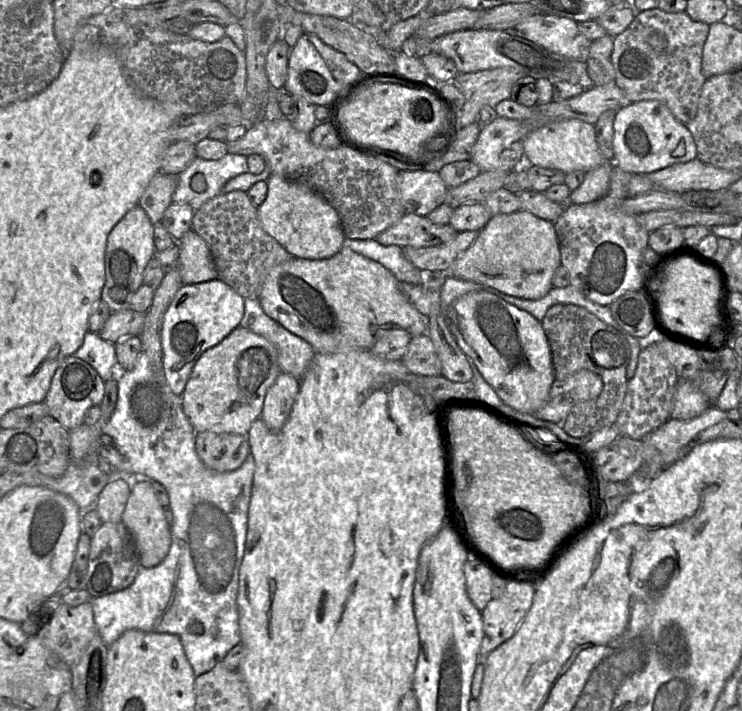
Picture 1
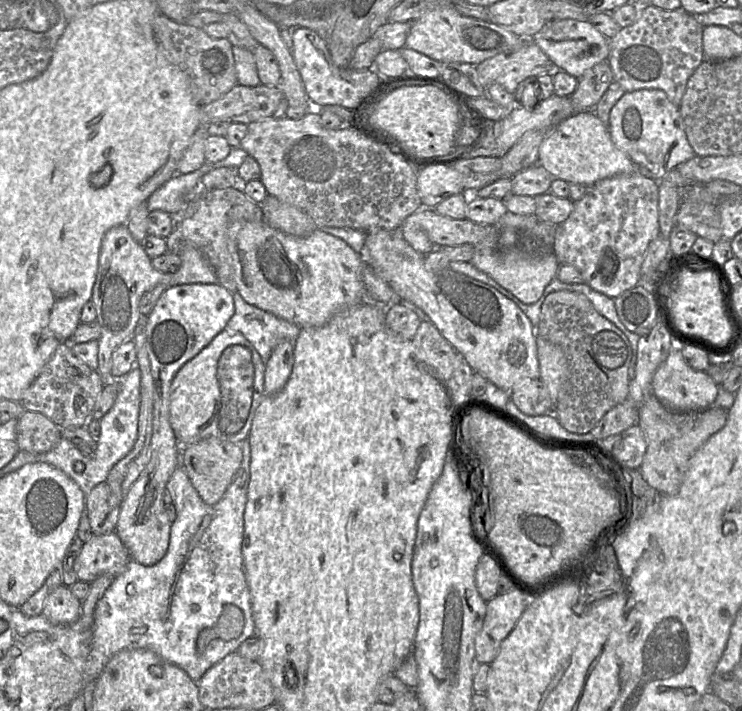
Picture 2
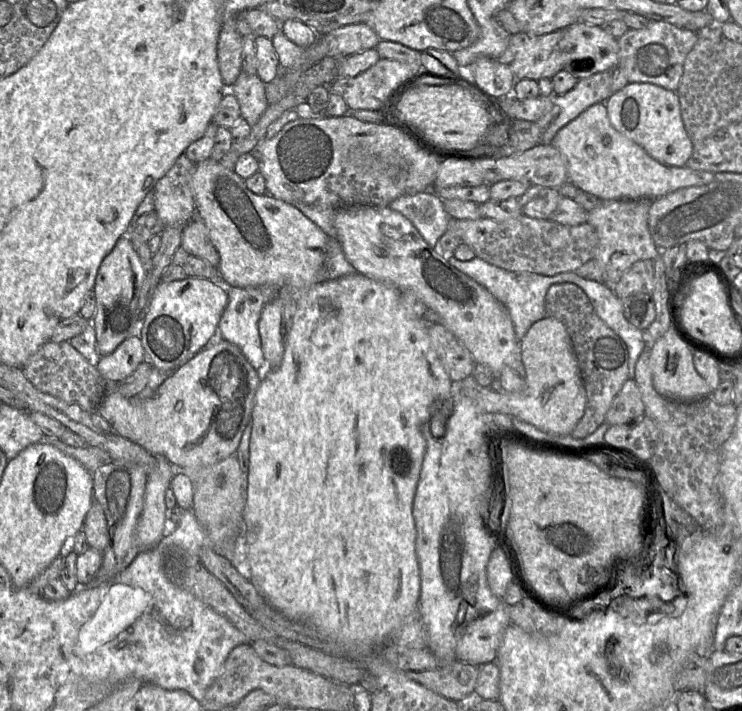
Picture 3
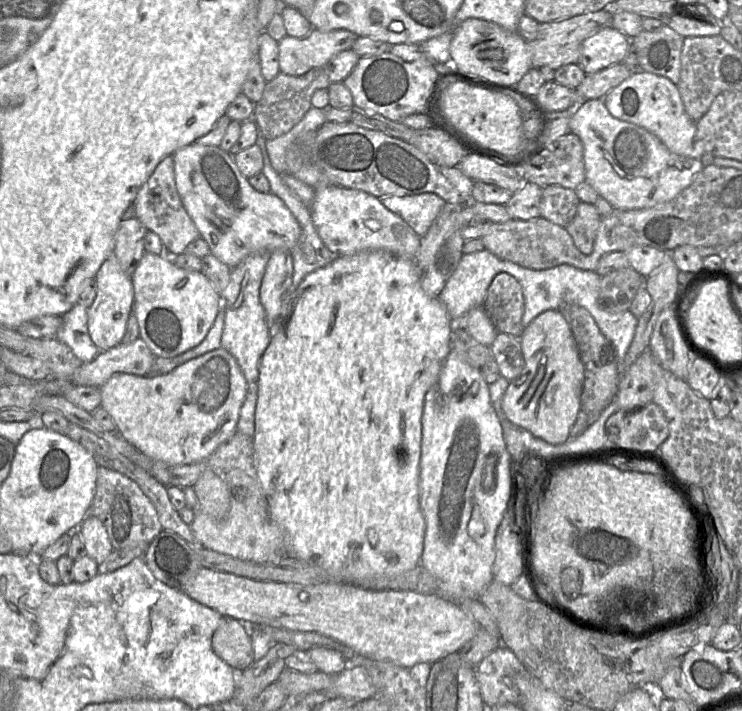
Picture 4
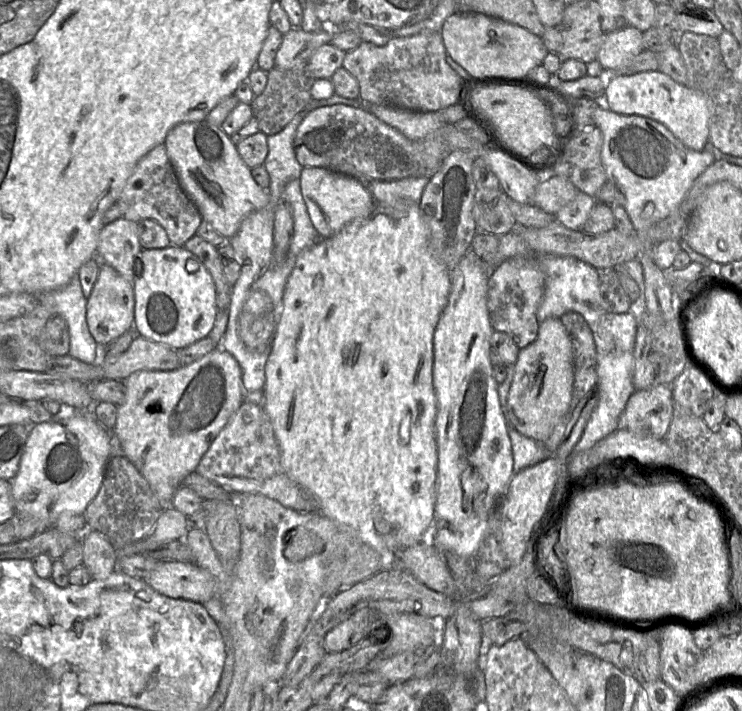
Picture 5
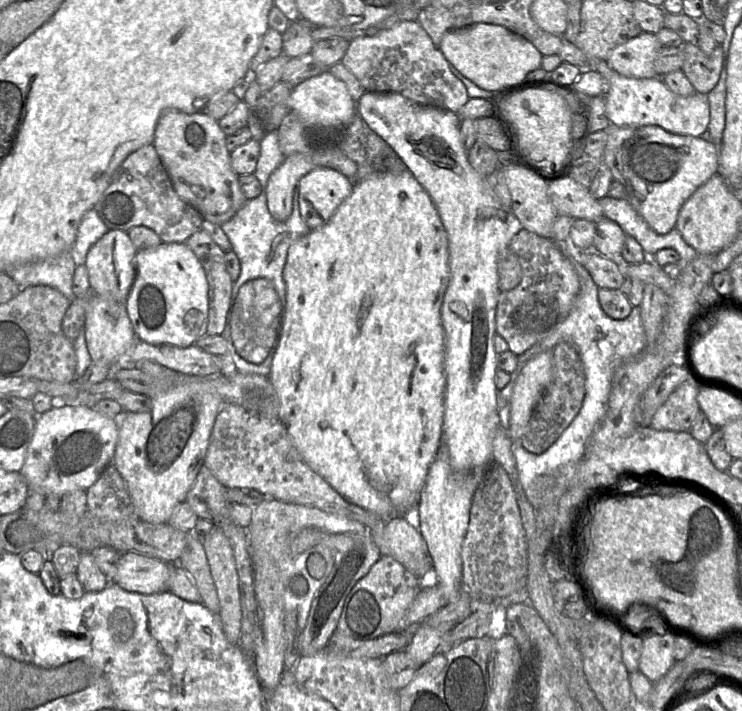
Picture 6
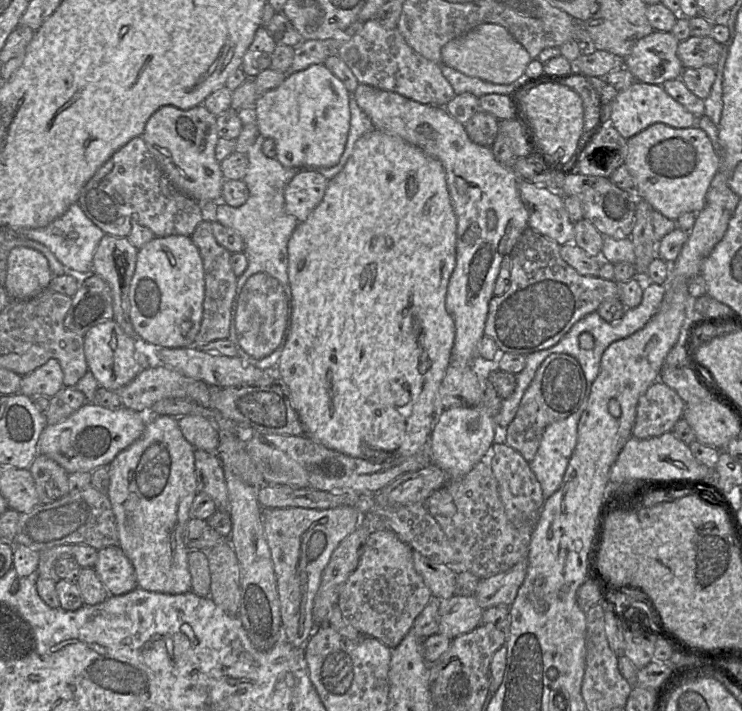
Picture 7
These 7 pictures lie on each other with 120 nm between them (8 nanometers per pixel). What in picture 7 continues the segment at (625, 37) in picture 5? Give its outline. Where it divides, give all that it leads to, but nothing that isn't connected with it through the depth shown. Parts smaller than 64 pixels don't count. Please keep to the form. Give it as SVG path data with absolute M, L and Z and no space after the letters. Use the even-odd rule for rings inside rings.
M654 30L636 42L624 57L624 67L637 81L648 84L680 78L684 67L677 55L679 42L671 32Z

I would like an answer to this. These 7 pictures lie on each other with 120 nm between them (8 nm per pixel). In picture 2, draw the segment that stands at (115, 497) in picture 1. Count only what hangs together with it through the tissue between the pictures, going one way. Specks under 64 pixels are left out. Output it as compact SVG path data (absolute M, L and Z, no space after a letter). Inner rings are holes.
M106 482L96 485L86 496L85 512L93 535L116 532L121 503Z

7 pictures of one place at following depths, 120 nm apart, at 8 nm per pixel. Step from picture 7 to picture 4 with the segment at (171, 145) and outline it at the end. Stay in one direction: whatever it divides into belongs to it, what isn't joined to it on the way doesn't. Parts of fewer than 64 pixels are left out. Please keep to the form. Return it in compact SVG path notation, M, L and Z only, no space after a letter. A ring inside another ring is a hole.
M192 143L177 150L173 155L177 191L182 203L196 225L200 236L207 243L210 253L231 269L248 256L256 253L270 253L275 250L291 252L298 241L301 229L296 218L284 202L272 193L255 190L239 171L229 152L219 146Z

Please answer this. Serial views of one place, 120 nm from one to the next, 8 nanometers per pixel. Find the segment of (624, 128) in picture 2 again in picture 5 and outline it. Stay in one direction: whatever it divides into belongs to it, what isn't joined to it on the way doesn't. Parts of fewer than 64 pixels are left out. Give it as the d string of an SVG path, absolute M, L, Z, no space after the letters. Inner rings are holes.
M602 69L605 77L605 96L602 103L621 115L639 115L663 124L686 147L704 150L709 139L712 95L681 85L668 75L655 71L636 74L617 74Z

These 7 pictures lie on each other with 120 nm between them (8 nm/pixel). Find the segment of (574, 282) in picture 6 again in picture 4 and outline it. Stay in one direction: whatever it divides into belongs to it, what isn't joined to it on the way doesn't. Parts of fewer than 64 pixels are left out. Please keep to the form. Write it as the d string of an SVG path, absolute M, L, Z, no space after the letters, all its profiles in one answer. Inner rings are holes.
M498 273L492 280L482 308L498 332L520 337L524 326L524 297L520 283L510 274Z

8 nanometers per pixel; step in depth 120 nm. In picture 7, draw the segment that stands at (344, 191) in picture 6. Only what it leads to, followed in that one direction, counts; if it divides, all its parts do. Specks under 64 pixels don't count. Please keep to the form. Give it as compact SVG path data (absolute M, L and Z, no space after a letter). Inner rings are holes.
M316 170L299 171L284 189L284 208L299 223L322 201L329 179Z

